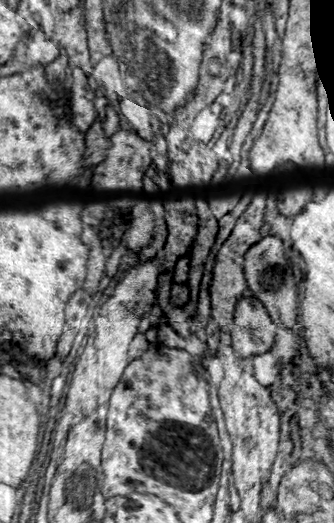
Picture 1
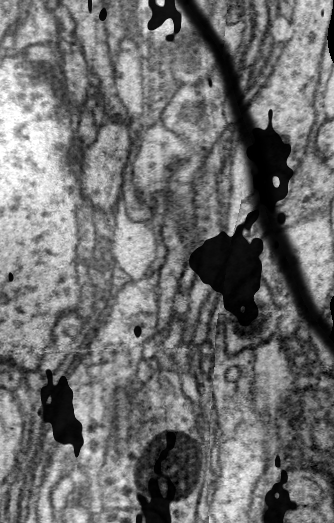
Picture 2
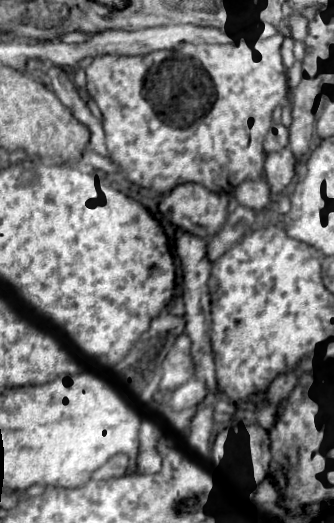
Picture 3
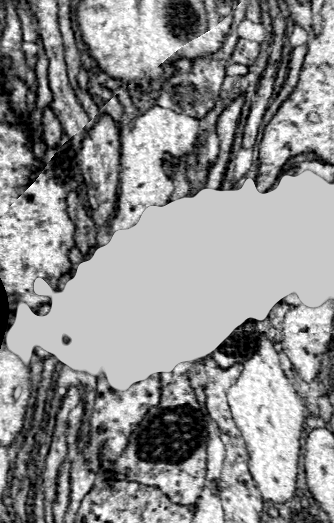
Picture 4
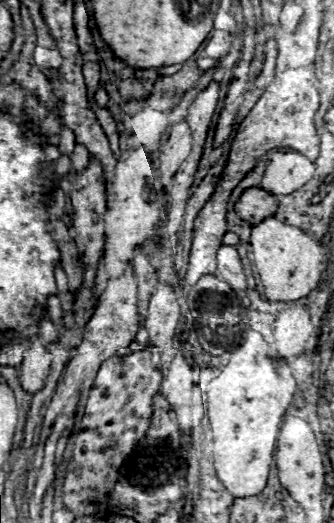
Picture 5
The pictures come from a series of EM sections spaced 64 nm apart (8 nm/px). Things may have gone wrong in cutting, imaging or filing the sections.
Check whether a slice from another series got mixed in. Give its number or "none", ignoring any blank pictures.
3

